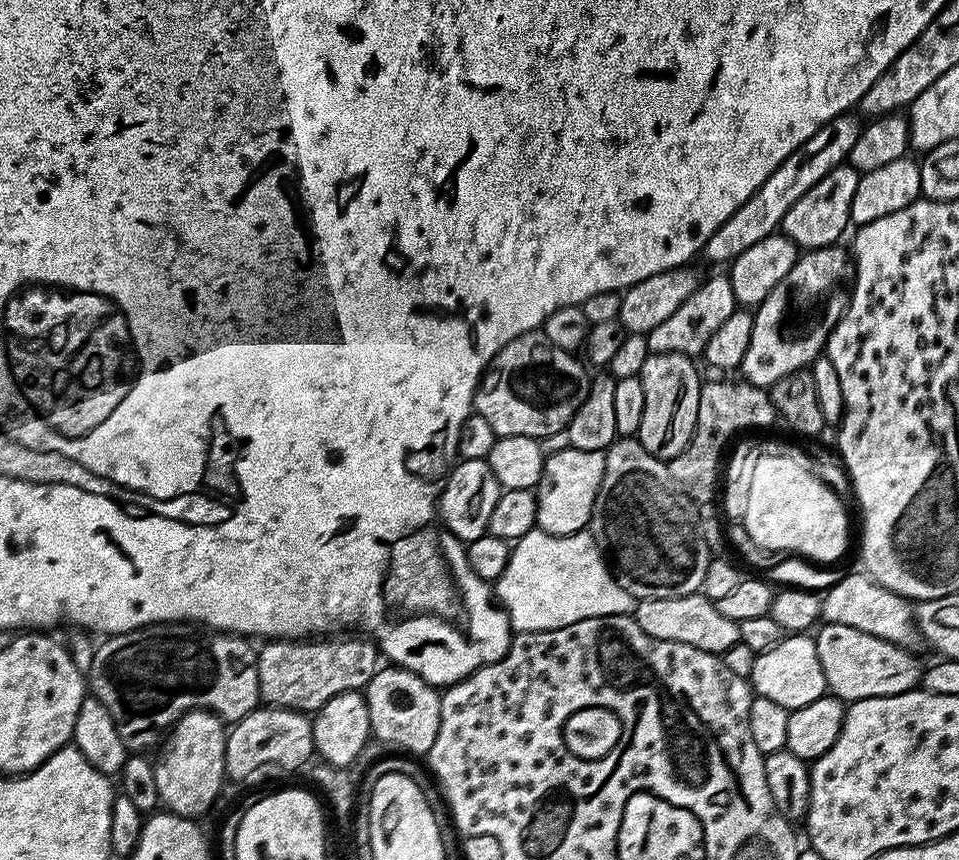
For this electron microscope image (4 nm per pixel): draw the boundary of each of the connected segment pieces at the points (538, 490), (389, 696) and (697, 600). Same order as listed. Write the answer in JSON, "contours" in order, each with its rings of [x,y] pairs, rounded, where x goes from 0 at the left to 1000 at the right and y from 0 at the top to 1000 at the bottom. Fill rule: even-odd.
{"contours":[[[[587,520],[568,529],[565,556],[557,569],[561,584],[559,614],[575,623],[593,623],[614,613],[624,565],[628,565],[630,555],[630,526]]],[[[412,774],[397,776],[390,788],[386,788],[379,807],[384,817],[386,844],[391,859],[396,859],[400,865],[410,865],[421,873],[418,876],[429,877],[434,881],[441,880],[448,867],[453,867],[459,838],[459,805],[436,784]]],[[[730,688],[711,695],[678,695],[663,698],[661,720],[678,742],[690,742],[694,747],[715,747],[728,756],[753,760],[761,751],[772,748],[772,728],[769,722],[756,719],[746,698],[738,698]]]]}

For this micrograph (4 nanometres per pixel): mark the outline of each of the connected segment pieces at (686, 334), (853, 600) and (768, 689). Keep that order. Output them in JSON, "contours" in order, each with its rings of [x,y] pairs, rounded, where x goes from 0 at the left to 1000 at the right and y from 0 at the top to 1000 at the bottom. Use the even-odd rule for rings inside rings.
{"contours":[[[[758,320],[742,321],[731,324],[730,331],[709,356],[693,370],[682,384],[674,387],[676,392],[677,410],[686,412],[711,412],[723,416],[733,415],[736,398],[740,398],[741,390],[746,388],[749,379],[761,370],[770,360],[770,355],[763,341],[763,330]]],[[[897,663],[875,674],[876,671],[858,690],[855,699],[855,715],[859,726],[891,728],[891,733],[911,737],[924,747],[935,749],[937,753],[958,755],[958,749],[961,749],[959,731],[955,728],[952,703],[944,694],[924,686],[914,674]]],[[[822,737],[803,756],[791,759],[786,770],[786,779],[782,787],[783,799],[787,808],[803,812],[803,816],[811,816],[811,821],[835,823],[845,821],[855,809],[860,808],[863,794],[857,784],[857,770],[853,770],[851,745],[843,737]]]]}

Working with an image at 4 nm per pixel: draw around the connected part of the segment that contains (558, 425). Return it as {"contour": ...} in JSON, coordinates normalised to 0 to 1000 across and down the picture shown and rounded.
{"contour":[[[566,385],[545,386],[523,402],[523,407],[505,429],[496,448],[495,483],[507,486],[507,491],[515,495],[518,508],[568,509],[579,502],[587,503],[603,472],[611,467],[615,445],[614,429],[601,416],[597,410],[578,402]]]}

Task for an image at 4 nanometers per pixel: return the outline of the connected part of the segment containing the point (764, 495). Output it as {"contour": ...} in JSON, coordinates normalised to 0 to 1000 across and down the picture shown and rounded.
{"contour":[[[797,530],[788,540],[788,553],[778,563],[776,577],[776,619],[801,642],[829,644],[863,658],[884,637],[884,600],[877,578],[852,551],[838,549],[830,535],[820,530]]]}

